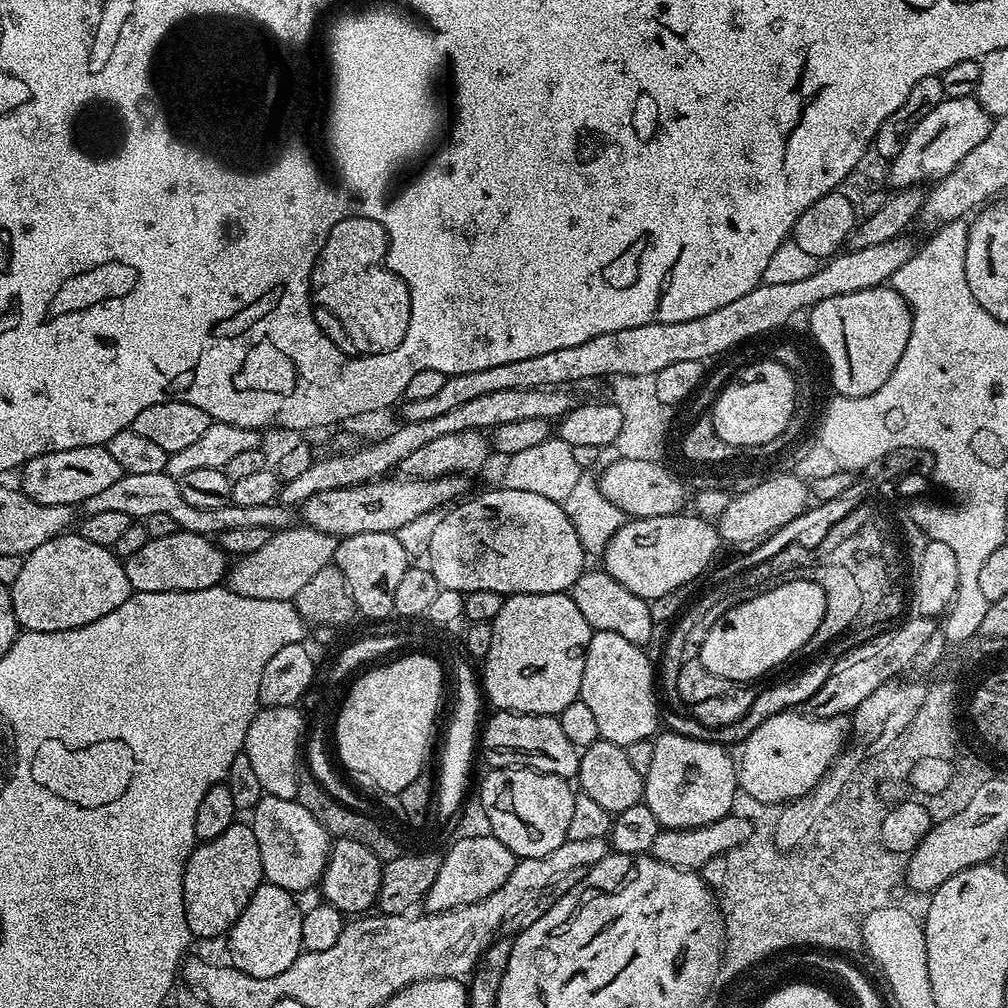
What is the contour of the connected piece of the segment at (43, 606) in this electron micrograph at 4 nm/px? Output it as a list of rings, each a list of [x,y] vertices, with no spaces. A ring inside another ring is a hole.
[[[72,530],[28,553],[10,591],[14,618],[25,632],[61,632],[98,622],[133,593],[121,557]]]

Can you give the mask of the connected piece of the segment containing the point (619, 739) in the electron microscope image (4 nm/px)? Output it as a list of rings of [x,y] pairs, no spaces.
[[[593,631],[586,662],[582,670],[580,700],[594,713],[600,739],[621,746],[642,742],[657,735],[662,712],[656,709],[656,680],[652,677],[652,660],[641,645],[622,638],[622,634]]]

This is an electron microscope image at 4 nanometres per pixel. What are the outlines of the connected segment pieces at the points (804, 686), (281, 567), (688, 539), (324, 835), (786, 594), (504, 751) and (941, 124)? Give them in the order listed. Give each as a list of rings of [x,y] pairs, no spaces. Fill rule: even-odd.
[[[821,655],[819,658],[821,660],[816,660],[813,664],[808,664],[805,666],[801,672],[796,672],[793,676],[788,676],[785,680],[780,680],[777,684],[772,684],[769,688],[764,688],[760,693],[757,694],[756,697],[752,700],[752,705],[749,706],[748,709],[745,710],[744,713],[741,714],[737,720],[732,720],[729,724],[724,724],[720,729],[716,728],[707,728],[704,724],[699,724],[698,721],[695,720],[692,716],[683,716],[680,712],[672,712],[667,713],[666,716],[666,728],[669,732],[674,732],[676,734],[682,734],[686,738],[698,738],[699,740],[709,740],[710,742],[714,742],[715,744],[723,744],[725,746],[733,746],[732,744],[736,744],[736,746],[743,745],[745,740],[750,738],[750,734],[754,734],[754,730],[758,730],[758,726],[762,726],[762,722],[766,722],[766,718],[774,718],[774,714],[782,714],[783,712],[791,712],[793,710],[799,709],[801,706],[807,705],[808,700],[814,694],[818,694],[818,690],[822,690],[822,682],[826,682],[826,678],[830,678],[830,674],[832,673],[834,667],[834,660],[831,660],[830,657]]]
[[[296,524],[275,531],[261,549],[239,557],[226,573],[226,587],[234,594],[262,601],[293,601],[302,587],[314,578],[318,571],[329,567],[335,559],[337,537]]]
[[[695,514],[684,515],[629,519],[610,538],[603,550],[603,571],[609,572],[618,582],[622,582],[622,586],[626,586],[630,594],[638,594],[638,598],[646,601],[661,598],[686,583],[699,581],[699,576],[711,566],[716,551],[722,548],[722,541],[717,525],[711,519],[704,519]]]
[[[267,794],[261,795],[255,808],[251,809],[250,827],[254,838],[258,838],[258,854],[262,858],[264,880],[274,886],[282,886],[282,890],[293,894],[301,894],[307,888],[315,889],[324,876],[324,869],[328,867],[328,854],[330,851],[330,837],[328,831],[321,826],[318,818],[306,810],[296,799],[283,800]]]
[[[793,578],[782,586],[766,590],[766,594],[758,594],[758,598],[750,598],[738,606],[734,606],[718,622],[714,622],[703,633],[704,641],[700,644],[698,658],[710,674],[718,674],[733,682],[739,680],[756,680],[767,674],[771,668],[779,666],[783,660],[788,660],[799,648],[803,649],[818,630],[826,610],[826,594],[822,586],[818,586],[811,578]]]
[[[521,712],[491,713],[493,716],[483,721],[478,744],[484,750],[484,760],[489,769],[494,768],[533,768],[535,772],[545,772],[555,776],[572,778],[580,771],[581,749],[566,738],[562,722],[555,716],[522,714]]]
[[[975,96],[966,98],[954,98],[953,100],[945,99],[906,138],[902,150],[890,161],[892,168],[893,189],[910,188],[913,186],[923,185],[923,180],[932,180],[931,182],[940,181],[943,176],[950,174],[978,142],[990,134],[994,117],[976,101]]]

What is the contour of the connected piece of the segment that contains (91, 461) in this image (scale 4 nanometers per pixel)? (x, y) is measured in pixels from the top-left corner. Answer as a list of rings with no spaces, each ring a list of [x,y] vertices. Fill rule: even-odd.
[[[95,444],[94,446],[47,452],[30,458],[23,468],[19,469],[18,488],[42,506],[66,506],[67,504],[83,506],[86,498],[118,482],[121,474],[118,462],[114,462],[110,450],[105,445]]]

